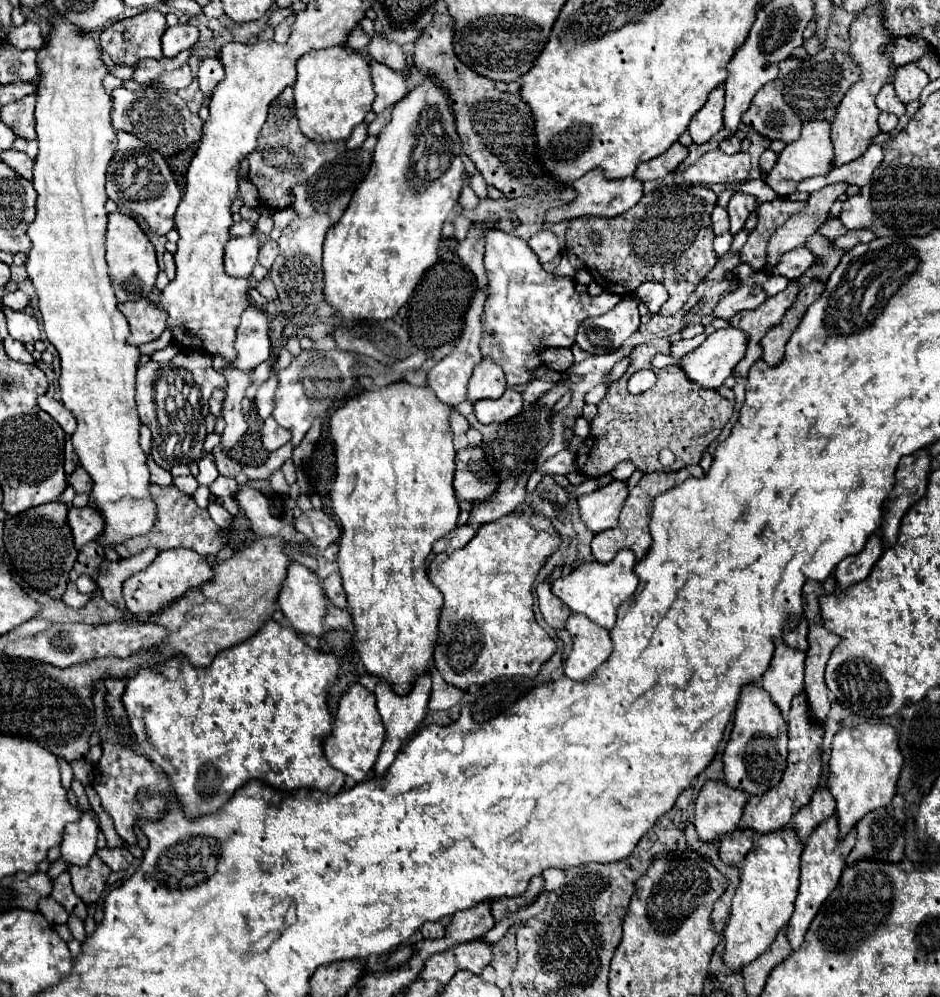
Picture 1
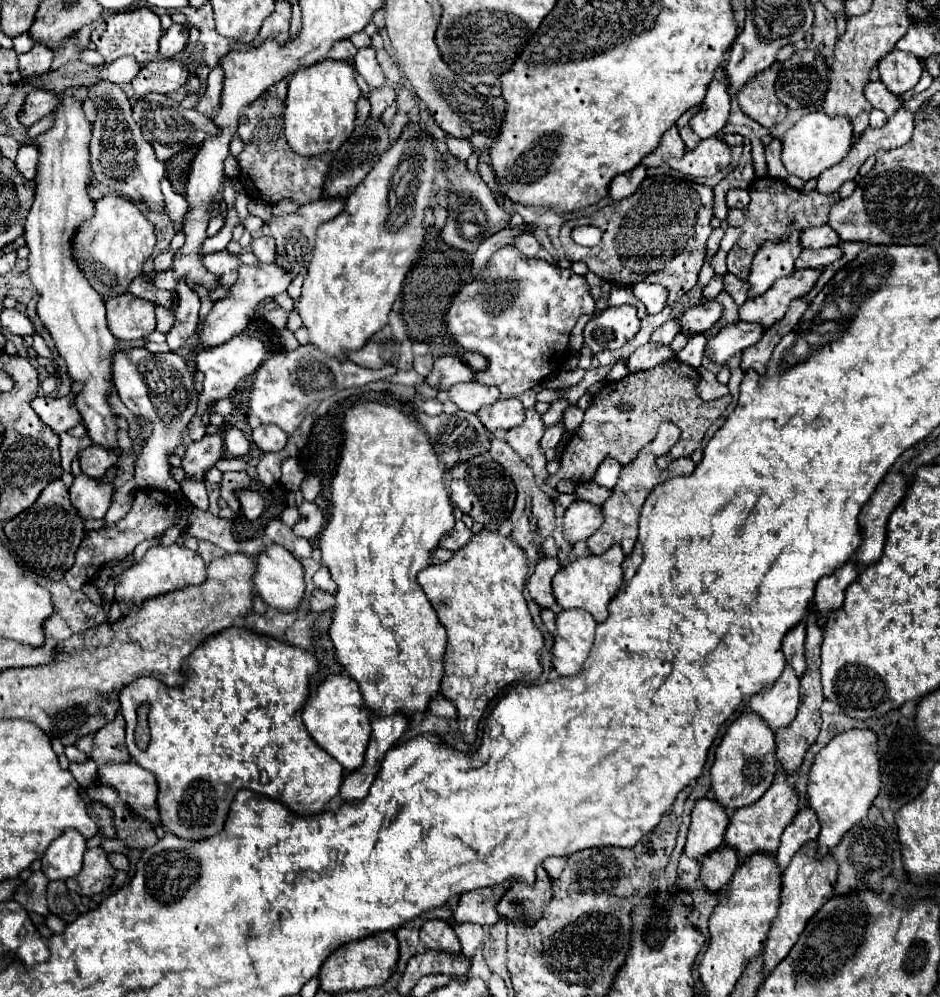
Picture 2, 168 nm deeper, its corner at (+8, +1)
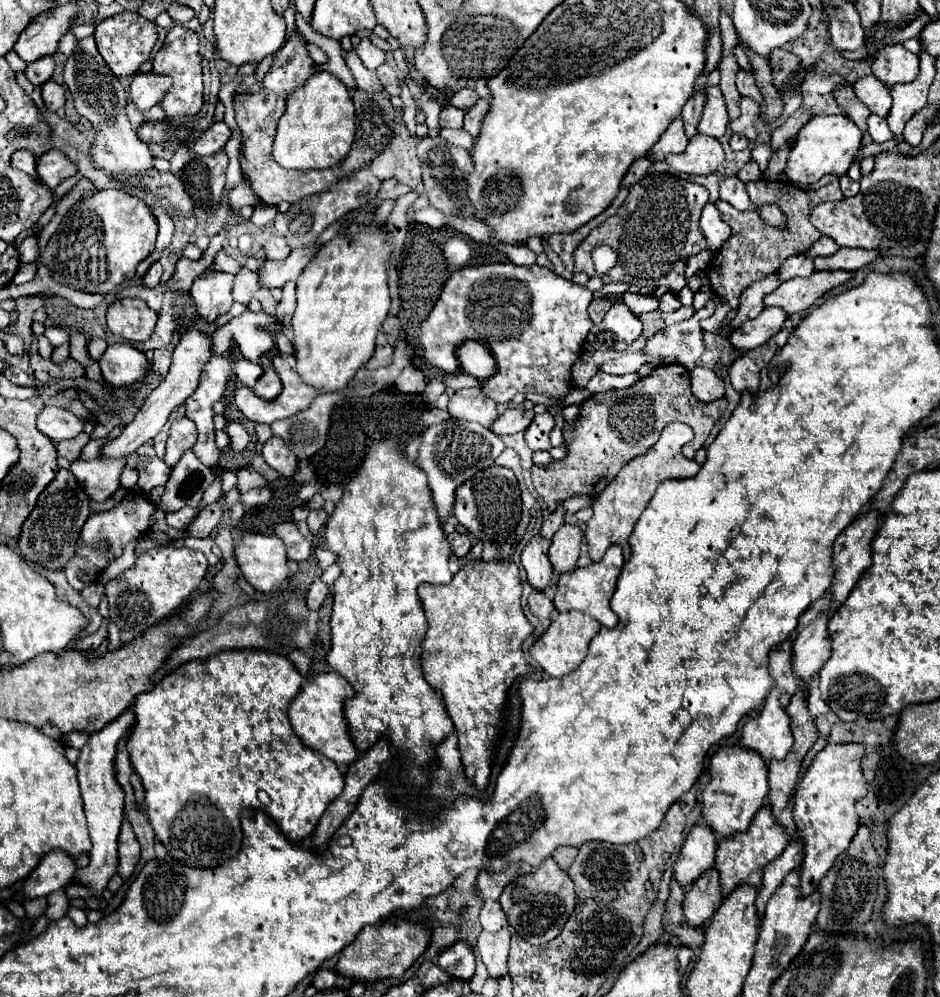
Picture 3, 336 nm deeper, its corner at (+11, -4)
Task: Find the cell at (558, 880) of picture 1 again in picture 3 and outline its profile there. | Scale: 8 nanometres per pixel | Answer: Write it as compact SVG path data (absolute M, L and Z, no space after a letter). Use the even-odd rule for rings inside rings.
M562 845L560 849L556 849L556 853L552 853L552 857L556 859L556 863L562 867L562 869L568 869L576 857L578 849L572 849L570 845Z

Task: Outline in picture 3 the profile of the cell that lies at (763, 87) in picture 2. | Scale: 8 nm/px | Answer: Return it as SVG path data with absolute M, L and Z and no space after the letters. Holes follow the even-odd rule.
M740 69L738 71L738 75L736 75L736 87L738 87L738 91L740 91L742 97L750 97L750 99L762 103L762 93L756 87L754 75L750 71L746 71L746 69Z

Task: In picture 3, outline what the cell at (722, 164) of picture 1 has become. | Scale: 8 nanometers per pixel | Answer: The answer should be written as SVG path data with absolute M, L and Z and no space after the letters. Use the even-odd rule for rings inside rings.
M696 133L696 137L690 139L684 153L666 157L666 163L684 175L710 175L722 165L722 161L724 151L720 141L702 133Z

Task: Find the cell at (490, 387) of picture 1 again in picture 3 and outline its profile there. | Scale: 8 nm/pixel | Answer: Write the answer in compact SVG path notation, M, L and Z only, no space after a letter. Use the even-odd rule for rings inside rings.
M454 393L448 403L448 413L460 421L476 421L482 427L490 427L498 417L496 403L488 397L462 397Z

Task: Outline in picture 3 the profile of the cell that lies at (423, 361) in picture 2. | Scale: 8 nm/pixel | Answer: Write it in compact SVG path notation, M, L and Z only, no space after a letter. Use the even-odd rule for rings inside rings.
M466 373L446 375L446 377L444 377L444 383L446 383L448 387L452 387L454 391L460 391L460 389L466 389L466 387L476 387L476 389L480 389L480 385L482 385L476 377L466 375Z

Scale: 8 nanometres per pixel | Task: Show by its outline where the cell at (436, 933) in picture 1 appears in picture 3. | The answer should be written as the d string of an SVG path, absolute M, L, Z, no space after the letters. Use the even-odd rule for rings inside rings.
M458 941L456 945L452 945L450 949L446 949L438 955L438 965L452 977L470 981L474 975L474 969L476 969L472 947L466 945L464 941Z

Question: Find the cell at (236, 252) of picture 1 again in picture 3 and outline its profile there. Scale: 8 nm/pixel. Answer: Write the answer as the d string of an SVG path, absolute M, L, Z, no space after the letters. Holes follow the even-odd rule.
M212 269L202 273L194 281L190 293L198 305L198 315L202 317L202 321L206 321L210 325L218 317L222 317L224 313L230 311L232 283L234 283L234 275L218 273Z

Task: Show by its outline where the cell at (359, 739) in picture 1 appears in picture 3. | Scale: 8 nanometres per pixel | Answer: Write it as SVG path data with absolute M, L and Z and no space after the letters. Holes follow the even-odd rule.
M330 671L318 675L310 683L304 683L288 707L290 725L296 735L304 741L304 745L332 759L336 765L350 765L358 759L358 749L354 747L354 741L346 731L348 725L344 721L344 701L352 695L354 689L350 687L350 683L340 673Z

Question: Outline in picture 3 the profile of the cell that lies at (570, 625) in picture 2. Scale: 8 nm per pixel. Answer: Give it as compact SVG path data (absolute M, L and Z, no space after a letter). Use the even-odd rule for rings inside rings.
M580 611L558 613L558 617L550 623L546 633L530 647L530 655L540 663L540 667L550 677L564 677L584 661L588 653L588 645L598 631L600 631L600 625L586 613L580 613Z

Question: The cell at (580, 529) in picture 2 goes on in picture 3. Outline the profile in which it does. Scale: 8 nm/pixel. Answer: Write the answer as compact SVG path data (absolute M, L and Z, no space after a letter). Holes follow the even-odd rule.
M568 523L562 525L552 537L552 547L550 547L552 569L558 571L560 575L572 571L580 555L580 545L582 545L582 531L576 525Z

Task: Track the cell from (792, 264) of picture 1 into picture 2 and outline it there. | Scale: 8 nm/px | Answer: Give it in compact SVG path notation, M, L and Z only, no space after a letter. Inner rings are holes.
M829 246L819 252L803 250L801 252L801 268L821 268L821 266L827 266L827 264L839 260L839 258L841 258L841 250L837 246Z

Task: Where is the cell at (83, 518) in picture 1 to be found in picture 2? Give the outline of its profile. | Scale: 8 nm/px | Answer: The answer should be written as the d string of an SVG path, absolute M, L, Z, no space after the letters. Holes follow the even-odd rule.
M79 474L73 480L71 492L71 504L79 512L79 518L83 522L87 520L101 520L111 504L113 488L111 484L99 484L97 480L87 478L85 474Z

